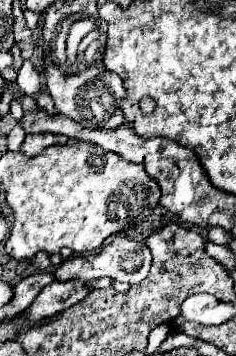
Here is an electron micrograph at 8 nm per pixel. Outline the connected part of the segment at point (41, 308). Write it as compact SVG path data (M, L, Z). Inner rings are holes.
M53 281L49 283L39 295L37 299L33 301L33 305L23 311L21 315L31 321L39 321L43 317L53 317L65 309L69 309L71 305L83 301L87 297L89 289L85 287L85 283L81 281L69 281L69 283L59 283L59 281Z

